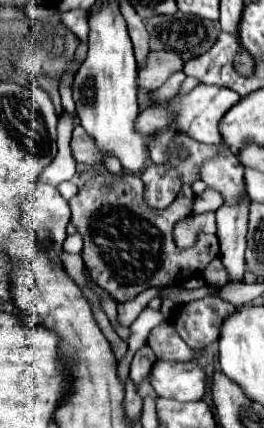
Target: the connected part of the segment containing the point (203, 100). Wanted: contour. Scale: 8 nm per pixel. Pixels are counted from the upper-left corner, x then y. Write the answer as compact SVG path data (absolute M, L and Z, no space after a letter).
M199 84L195 86L191 92L187 94L177 94L169 100L157 100L155 98L155 104L165 108L169 112L169 118L171 118L171 124L175 130L187 134L189 138L197 140L197 142L203 142L203 144L219 144L221 142L221 134L219 134L219 120L221 116L241 100L241 96L225 86L205 86L205 84Z

